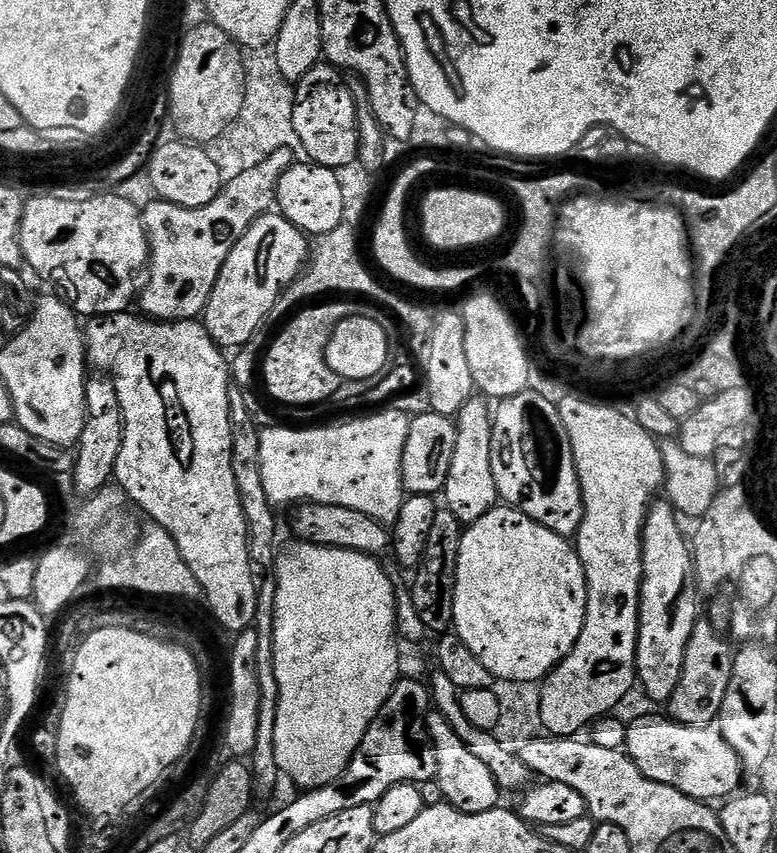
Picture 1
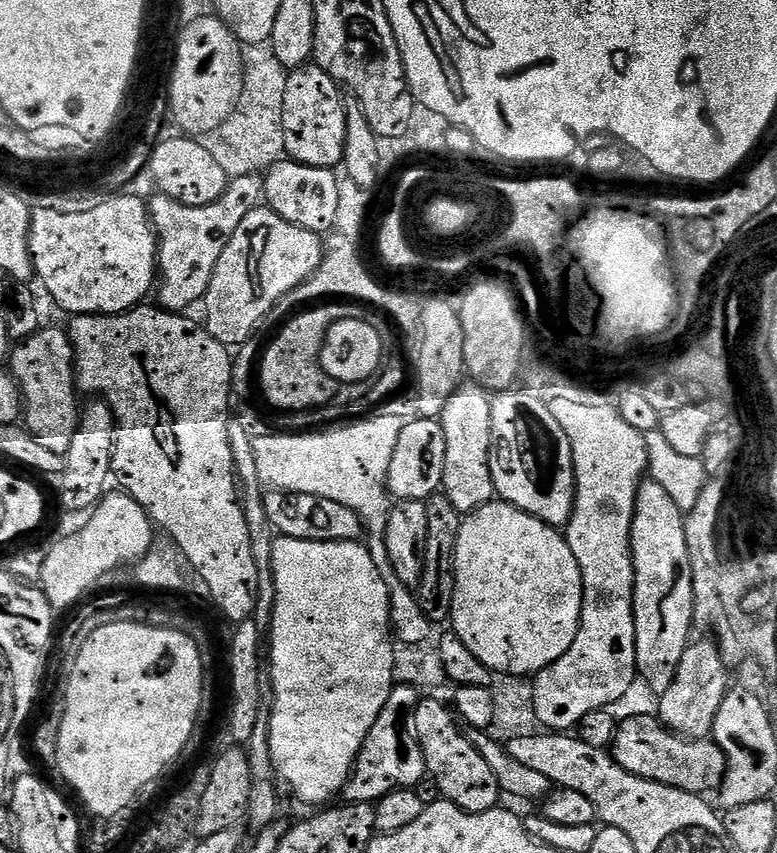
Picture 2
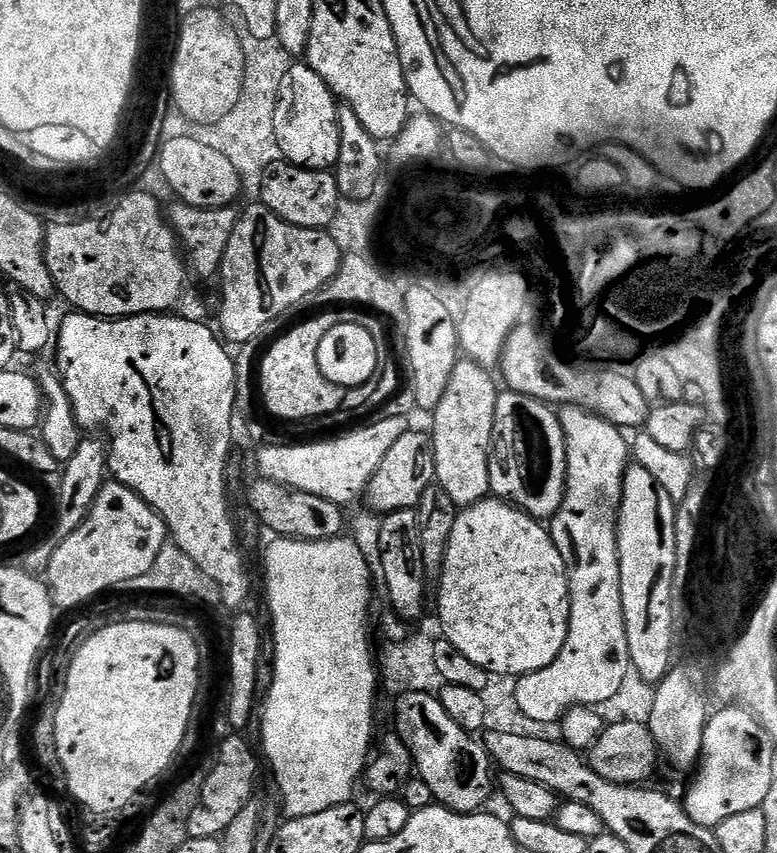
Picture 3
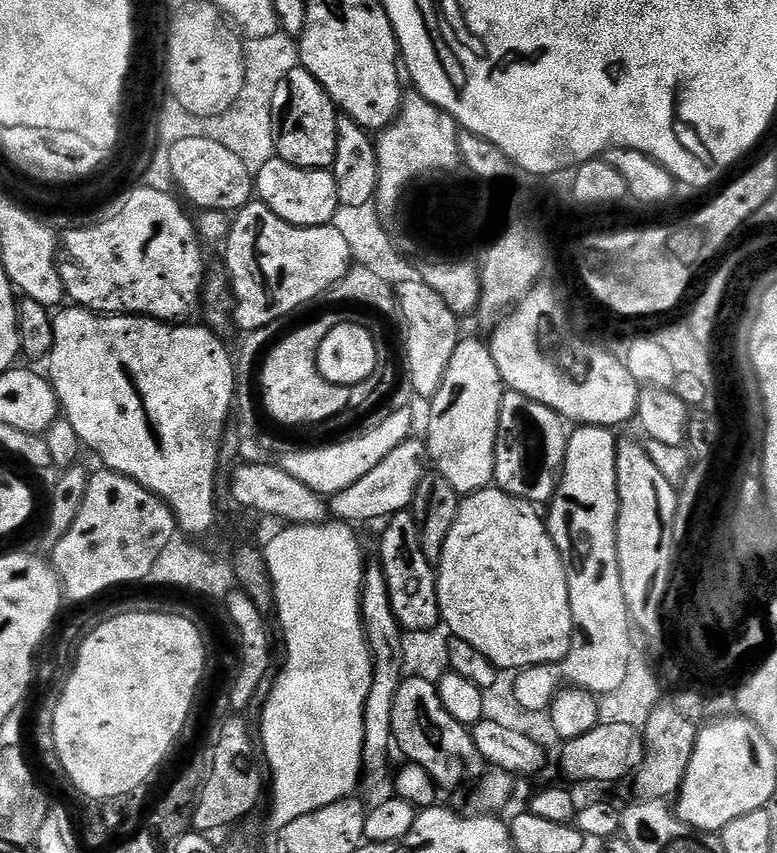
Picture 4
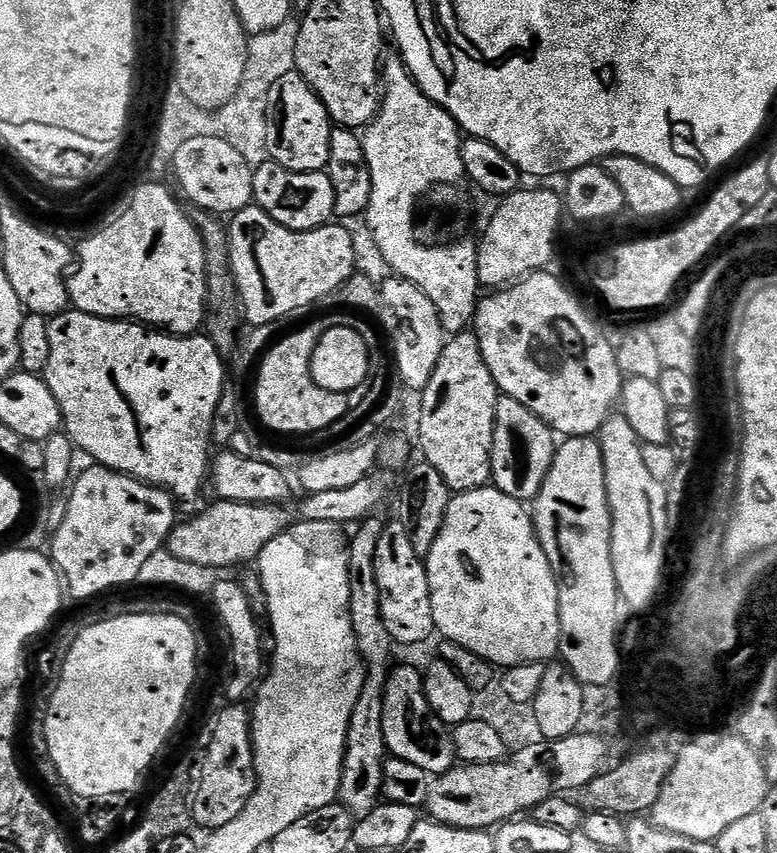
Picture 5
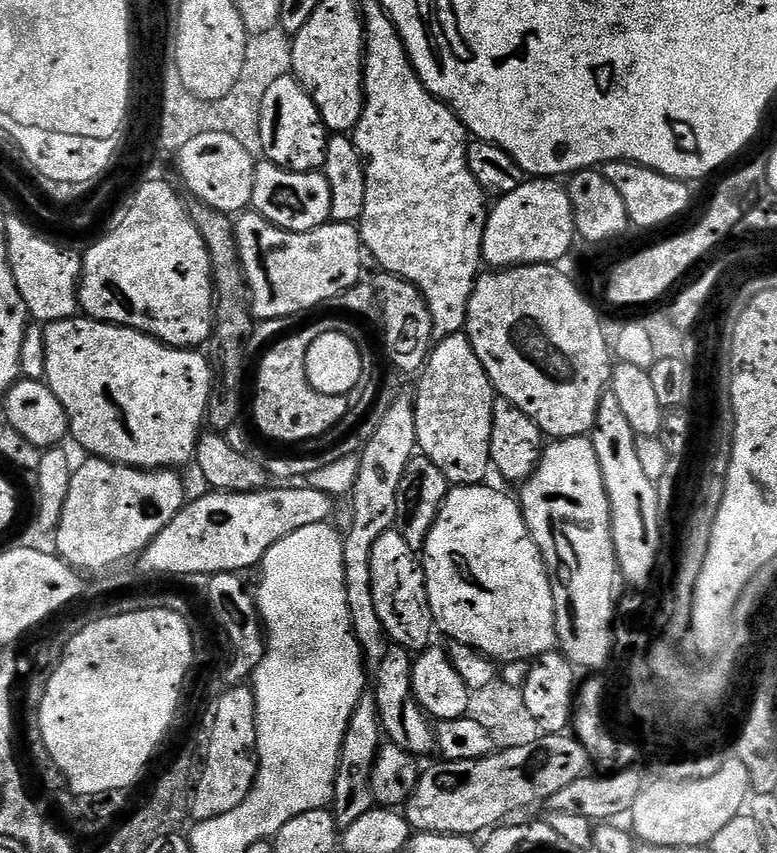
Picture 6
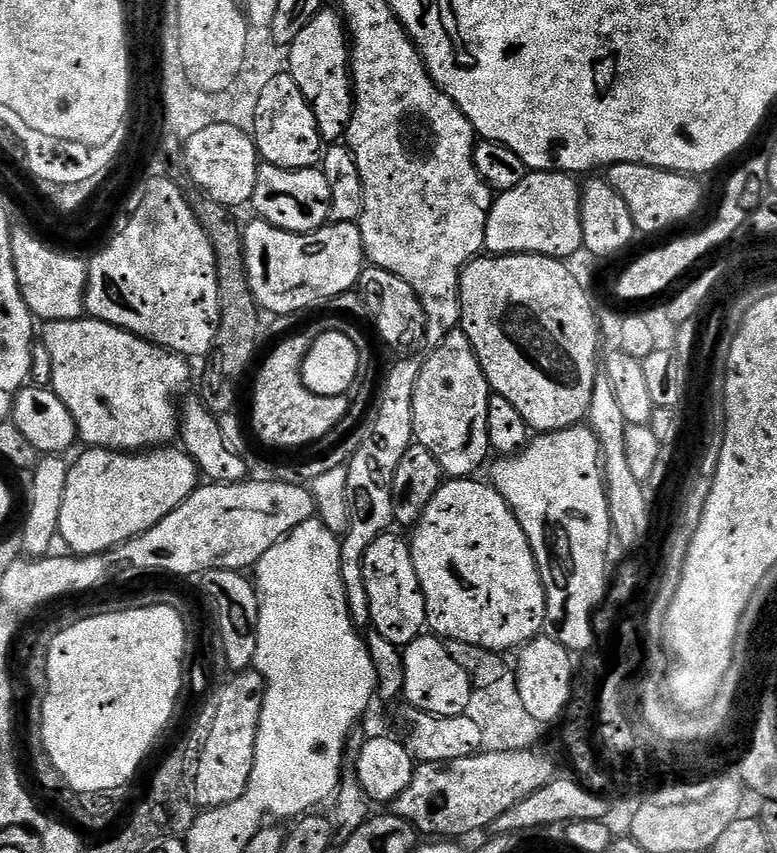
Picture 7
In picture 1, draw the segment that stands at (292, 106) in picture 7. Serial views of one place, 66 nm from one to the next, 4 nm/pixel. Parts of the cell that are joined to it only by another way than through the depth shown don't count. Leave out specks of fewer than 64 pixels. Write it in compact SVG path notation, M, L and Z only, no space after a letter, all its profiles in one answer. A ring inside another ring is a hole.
M321 62L295 85L296 105L292 122L294 140L304 147L313 164L335 170L357 163L359 154L359 114L350 90L344 87L345 77L327 62Z

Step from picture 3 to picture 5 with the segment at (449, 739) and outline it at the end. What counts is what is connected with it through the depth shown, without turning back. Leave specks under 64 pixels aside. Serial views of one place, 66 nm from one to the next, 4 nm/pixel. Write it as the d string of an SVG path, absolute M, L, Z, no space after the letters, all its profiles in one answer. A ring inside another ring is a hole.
M397 663L391 669L382 702L382 732L385 746L393 757L412 762L428 772L432 778L439 778L445 772L457 767L456 741L449 725L434 714L424 689L424 672L412 664Z

